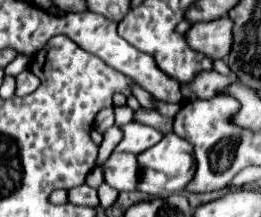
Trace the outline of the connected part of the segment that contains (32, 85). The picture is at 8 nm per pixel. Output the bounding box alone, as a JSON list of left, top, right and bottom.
[16,70,40,96]

